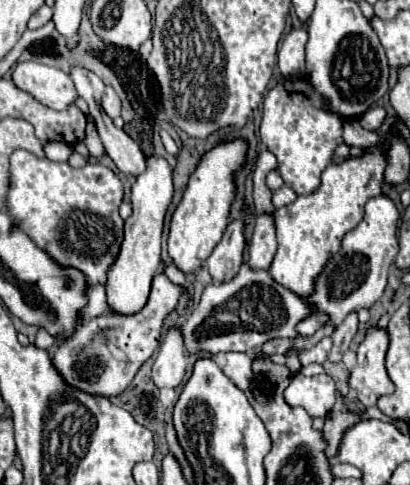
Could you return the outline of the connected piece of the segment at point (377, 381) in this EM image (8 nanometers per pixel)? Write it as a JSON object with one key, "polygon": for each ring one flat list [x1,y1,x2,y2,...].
{"polygon":[[374,325,358,345,358,365,350,371,348,385,356,391,356,397,364,407,376,405,378,397,394,391,394,383,390,381,384,365,388,343,390,335,386,329]]}

